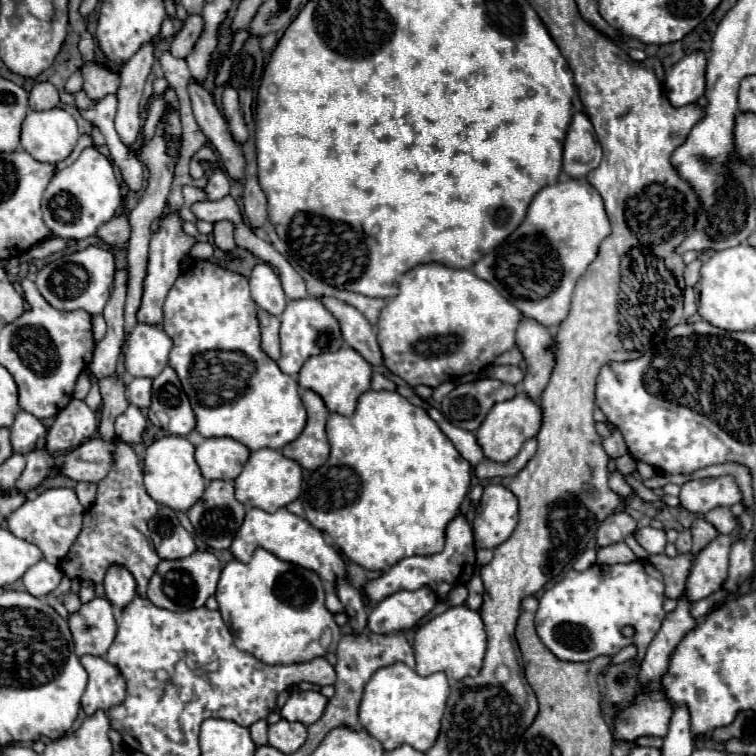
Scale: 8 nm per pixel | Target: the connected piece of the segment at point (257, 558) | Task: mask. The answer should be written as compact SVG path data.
M263 548L255 550L249 564L231 560L221 572L215 596L235 634L235 646L241 648L243 652L249 652L263 664L299 664L325 656L327 650L319 644L319 638L327 628L331 630L333 636L329 652L335 652L337 642L341 638L341 630L335 624L333 614L325 608L325 582L313 570L307 570L291 562L283 562Z

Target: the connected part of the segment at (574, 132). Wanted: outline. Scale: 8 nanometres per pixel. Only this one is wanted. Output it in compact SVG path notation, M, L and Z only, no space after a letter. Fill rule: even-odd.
M575 114L565 136L563 172L569 178L585 178L601 162L601 146L585 114Z

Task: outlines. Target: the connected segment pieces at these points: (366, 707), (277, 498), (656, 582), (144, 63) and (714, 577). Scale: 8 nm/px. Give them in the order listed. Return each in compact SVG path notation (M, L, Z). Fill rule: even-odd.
M397 662L379 668L367 682L359 706L359 724L373 738L377 738L385 750L409 744L419 752L427 752L437 740L447 696L449 696L449 682L443 672L435 672L431 676L419 676L409 666Z
M271 448L251 452L247 464L243 466L243 472L235 478L235 498L243 506L251 508L255 506L265 512L277 512L279 508L297 500L299 492L301 492L301 466L295 460L285 458L279 450Z
M635 560L629 564L613 564L613 566L601 566L593 564L585 572L569 570L563 580L559 580L555 586L545 590L545 594L539 600L539 610L535 616L535 626L541 642L559 658L569 662L587 662L601 654L617 654L627 644L637 644L637 660L643 660L651 640L659 632L663 620L665 620L665 582L663 574L649 564L649 560ZM625 626L631 626L635 630L633 636L625 636L621 630Z
M145 42L135 56L125 62L121 68L121 86L117 90L117 116L115 116L115 130L121 136L121 140L129 146L135 144L137 134L141 130L141 120L139 120L139 102L143 94L145 80L151 72L153 66L153 42Z
M719 534L697 554L687 578L685 600L697 602L723 588L727 580L731 542L733 542L731 536Z

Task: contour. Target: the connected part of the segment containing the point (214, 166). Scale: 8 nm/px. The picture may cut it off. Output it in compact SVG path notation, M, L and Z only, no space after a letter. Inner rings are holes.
M211 162L211 176L203 190L207 194L207 200L211 200L211 202L229 196L229 178L217 162Z

